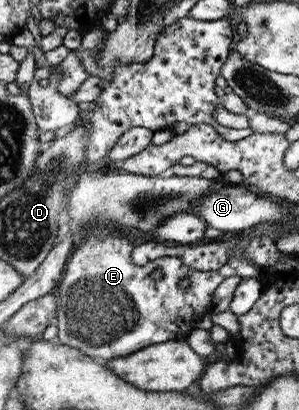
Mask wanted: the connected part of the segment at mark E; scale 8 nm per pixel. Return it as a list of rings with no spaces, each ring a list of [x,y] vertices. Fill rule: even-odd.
[[[95,228],[92,231],[88,231],[87,235],[85,235],[83,239],[81,239],[79,242],[76,242],[75,247],[73,247],[73,250],[70,252],[70,255],[65,262],[63,274],[61,274],[61,277],[58,279],[56,287],[53,291],[53,293],[55,293],[54,296],[57,298],[57,307],[54,309],[55,317],[53,319],[53,322],[55,322],[57,328],[57,335],[54,337],[54,341],[56,343],[59,345],[68,345],[69,347],[78,349],[82,355],[86,355],[87,357],[97,359],[98,361],[105,361],[114,357],[129,355],[129,353],[133,353],[138,349],[143,349],[147,345],[163,343],[164,341],[171,340],[183,340],[183,338],[187,337],[187,335],[189,335],[189,333],[195,329],[200,317],[205,313],[209,313],[211,309],[211,299],[213,299],[213,290],[225,278],[231,276],[237,276],[240,278],[258,278],[260,275],[260,268],[258,266],[256,266],[253,262],[248,262],[242,258],[243,249],[241,248],[235,249],[233,256],[230,257],[217,270],[196,270],[195,268],[190,268],[189,266],[182,264],[182,261],[178,260],[178,257],[173,256],[159,257],[157,259],[148,261],[146,264],[137,265],[134,264],[130,258],[131,250],[133,248],[133,243],[131,243],[131,241],[125,237],[125,234],[123,235],[123,233],[121,233],[121,230],[106,231],[105,228]],[[157,267],[162,269],[163,274],[159,280],[154,281],[150,279],[149,273],[151,273],[151,271]],[[185,278],[188,279],[191,286],[189,286],[189,288],[183,292],[183,290],[179,290],[179,288],[177,288],[177,284],[181,279]]]

